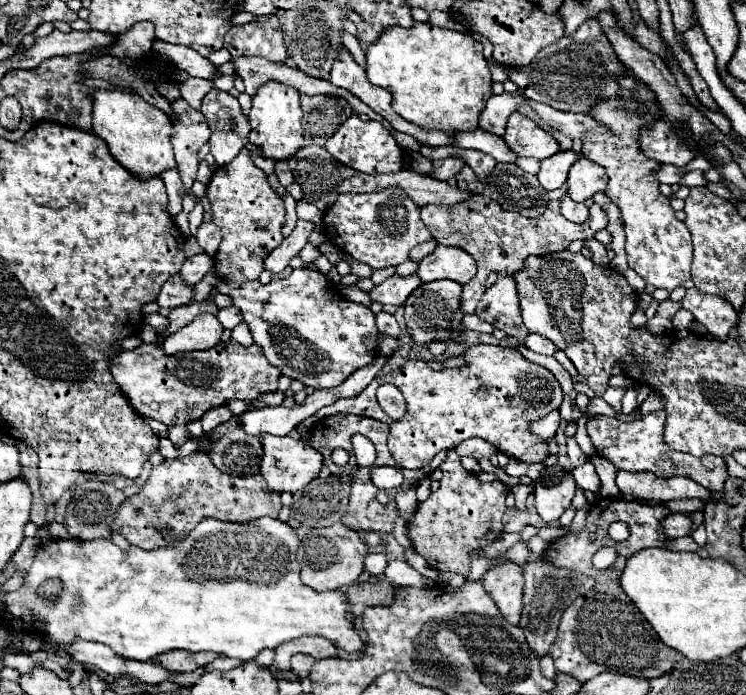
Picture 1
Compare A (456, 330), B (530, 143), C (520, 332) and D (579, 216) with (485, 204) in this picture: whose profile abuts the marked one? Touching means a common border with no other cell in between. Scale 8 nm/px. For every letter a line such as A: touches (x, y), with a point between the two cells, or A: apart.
A: touches (460, 301)
B: apart
C: touches (479, 300)
D: touches (571, 220)

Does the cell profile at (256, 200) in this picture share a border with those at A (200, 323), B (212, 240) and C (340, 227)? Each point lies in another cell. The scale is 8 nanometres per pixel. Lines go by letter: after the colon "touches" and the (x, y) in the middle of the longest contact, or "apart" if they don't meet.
A: apart
B: touches (220, 238)
C: apart

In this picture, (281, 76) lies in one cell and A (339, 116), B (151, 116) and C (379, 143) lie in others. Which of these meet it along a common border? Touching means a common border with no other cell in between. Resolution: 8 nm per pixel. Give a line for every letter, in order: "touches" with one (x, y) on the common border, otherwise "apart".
A: touches (334, 95)
B: apart
C: touches (379, 122)

